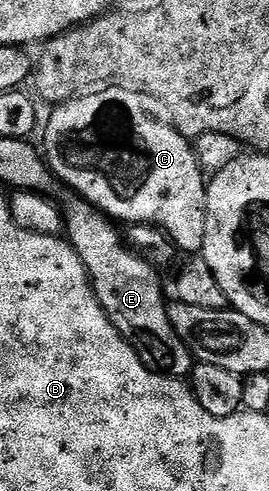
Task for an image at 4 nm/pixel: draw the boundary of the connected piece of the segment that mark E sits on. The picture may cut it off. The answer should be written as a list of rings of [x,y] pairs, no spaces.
[[[68,197],[72,198],[62,202],[66,238],[78,252],[106,316],[114,328],[118,328],[120,335],[140,351],[142,364],[149,366],[156,374],[187,379],[191,375],[194,359],[188,345],[180,339],[178,332],[174,332],[174,324],[168,315],[170,302],[164,299],[161,271],[128,245],[122,237],[121,227],[108,215],[91,206],[85,198]]]

